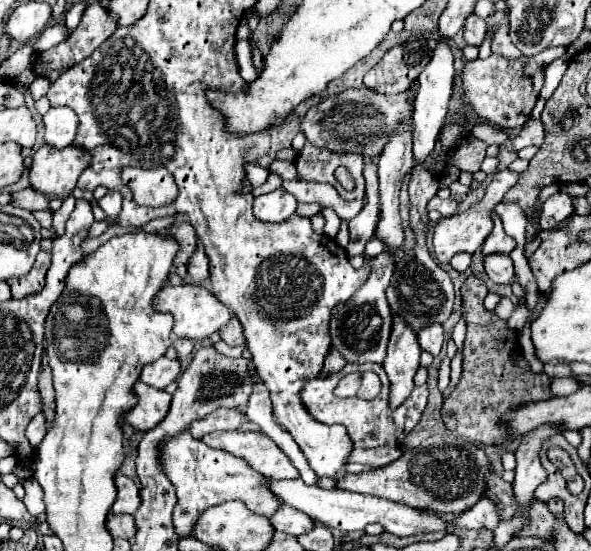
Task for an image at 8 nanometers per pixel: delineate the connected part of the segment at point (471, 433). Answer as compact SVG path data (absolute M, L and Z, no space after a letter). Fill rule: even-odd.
M468 276L462 284L462 318L466 320L466 340L462 346L462 378L456 390L444 400L442 420L448 430L458 432L470 440L484 444L502 444L506 434L502 432L498 418L506 410L518 408L532 400L550 398L552 378L546 374L524 372L514 364L512 352L518 348L518 332L506 328L506 320L500 320L494 312L484 308L484 296L480 290L486 288L478 276Z

